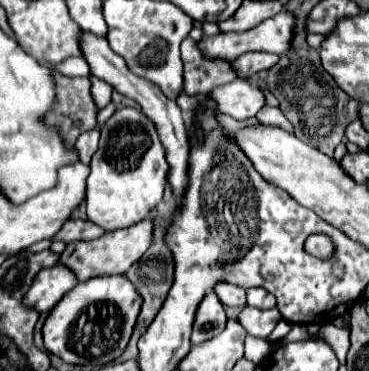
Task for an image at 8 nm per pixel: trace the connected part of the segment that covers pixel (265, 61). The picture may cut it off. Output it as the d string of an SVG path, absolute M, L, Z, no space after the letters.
M244 53L240 55L240 59L232 61L232 67L236 67L236 73L240 75L240 79L248 81L252 79L252 75L260 73L262 69L276 65L276 61L278 61L278 55L272 55L272 53Z

